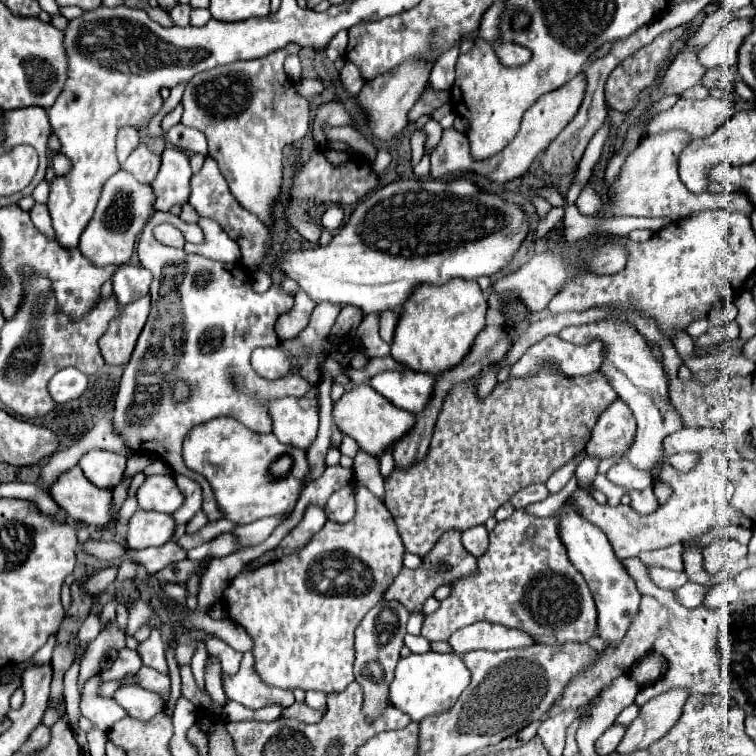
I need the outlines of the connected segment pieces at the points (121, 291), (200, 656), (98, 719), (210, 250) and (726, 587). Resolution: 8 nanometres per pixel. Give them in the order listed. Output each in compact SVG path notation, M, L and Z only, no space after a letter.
M119 266L111 278L113 282L113 292L119 304L129 304L145 294L149 294L149 284L151 284L151 272L143 266Z
M199 642L199 646L197 646L197 652L195 652L195 656L193 656L193 660L191 660L191 668L193 668L193 678L195 678L195 682L197 682L197 686L199 686L199 690L201 692L205 692L205 662L207 662L207 656L205 656L207 652L205 652L205 644L203 642Z
M91 678L85 684L79 709L85 718L91 720L95 726L99 726L101 730L107 732L115 722L125 718L127 712L113 698L99 698L97 696L99 686L101 686L101 682L97 678Z
M201 218L201 228L205 234L203 244L185 244L183 250L191 254L203 254L221 262L239 262L239 246L221 230L221 226L209 218Z
M723 580L721 584L713 586L707 592L707 596L703 600L703 606L707 606L707 608L721 608L725 604L733 604L733 600L737 600L737 596L739 596L739 590L735 586L735 580Z

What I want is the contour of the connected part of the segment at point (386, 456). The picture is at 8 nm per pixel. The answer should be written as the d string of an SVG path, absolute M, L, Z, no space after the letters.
M387 448L379 456L379 464L381 464L381 476L387 478L391 474L391 470L393 470L393 464L395 464L395 460L393 460L393 448Z

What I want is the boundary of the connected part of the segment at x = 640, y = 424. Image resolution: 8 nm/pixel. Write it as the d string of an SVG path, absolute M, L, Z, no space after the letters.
M595 322L595 324L585 324L585 326L571 326L571 328L563 328L559 338L577 346L587 346L589 344L589 336L603 342L603 364L599 368L599 372L609 380L609 384L613 386L613 390L619 394L619 398L633 410L635 418L637 418L637 434L635 434L635 442L627 454L627 460L643 472L649 472L651 476L651 486L663 484L663 480L659 478L659 466L669 464L687 472L696 464L699 456L693 452L683 452L673 456L665 456L663 450L663 438L669 436L671 432L681 430L681 420L675 412L675 408L671 406L669 398L667 398L667 378L661 366L661 358L653 356L653 352L649 352L645 340L641 336L637 336L637 332L633 328L625 328L623 324L617 322Z

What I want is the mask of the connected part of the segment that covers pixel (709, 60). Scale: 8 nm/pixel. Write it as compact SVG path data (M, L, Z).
M731 20L699 52L699 64L707 70L719 66L733 66L737 62L737 50L749 32L751 32L751 20Z

